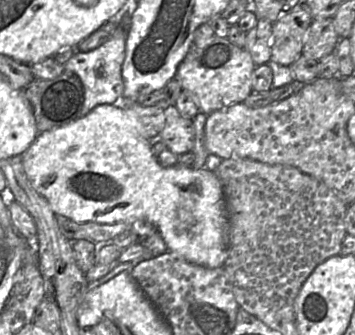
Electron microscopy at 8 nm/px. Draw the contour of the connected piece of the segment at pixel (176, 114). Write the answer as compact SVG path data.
M174 105L165 106L164 114L165 124L159 138L176 155L191 151L194 144L193 119L182 115Z

